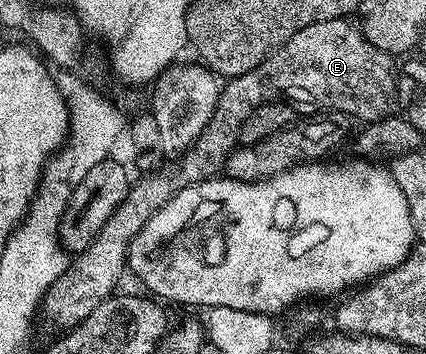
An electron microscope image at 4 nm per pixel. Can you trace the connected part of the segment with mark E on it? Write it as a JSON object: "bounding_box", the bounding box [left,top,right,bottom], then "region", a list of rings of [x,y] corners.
{"bounding_box":[43,18,398,330],"region":[[[343,18],[312,22],[308,26],[296,30],[296,34],[292,34],[292,38],[288,38],[288,42],[284,42],[268,58],[264,58],[264,62],[260,62],[260,66],[239,76],[229,77],[221,85],[216,110],[197,142],[186,149],[184,154],[177,157],[178,164],[172,165],[171,168],[163,167],[161,170],[155,170],[138,178],[142,180],[135,179],[131,183],[130,189],[126,191],[124,202],[120,202],[120,206],[116,206],[112,218],[108,218],[108,222],[104,222],[104,230],[100,230],[100,234],[96,234],[94,241],[83,252],[79,252],[73,257],[66,272],[60,274],[60,278],[56,278],[56,282],[52,282],[52,286],[43,296],[43,315],[48,315],[54,325],[62,328],[60,330],[69,330],[82,322],[88,314],[92,314],[92,310],[96,310],[96,306],[100,306],[100,302],[117,289],[114,287],[117,286],[118,279],[122,276],[122,270],[124,272],[128,266],[130,243],[138,232],[145,229],[150,216],[165,206],[181,188],[215,179],[225,169],[226,159],[230,157],[231,152],[239,147],[239,136],[244,122],[262,104],[268,103],[269,100],[281,100],[293,104],[299,113],[355,116],[356,119],[362,120],[361,122],[384,119],[386,116],[395,115],[396,112],[394,95],[398,92],[398,80],[394,77],[394,64],[396,64],[395,57],[372,46],[372,42],[368,42],[368,38],[364,38],[361,27],[353,19]]]}

